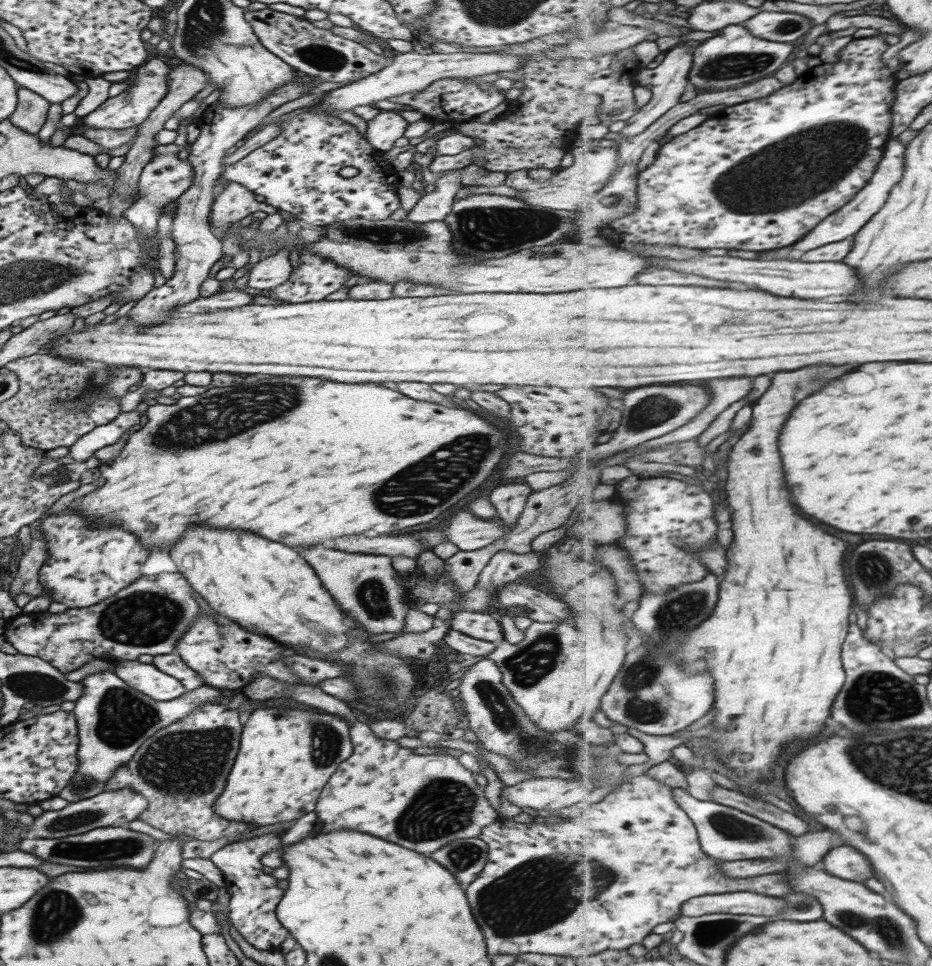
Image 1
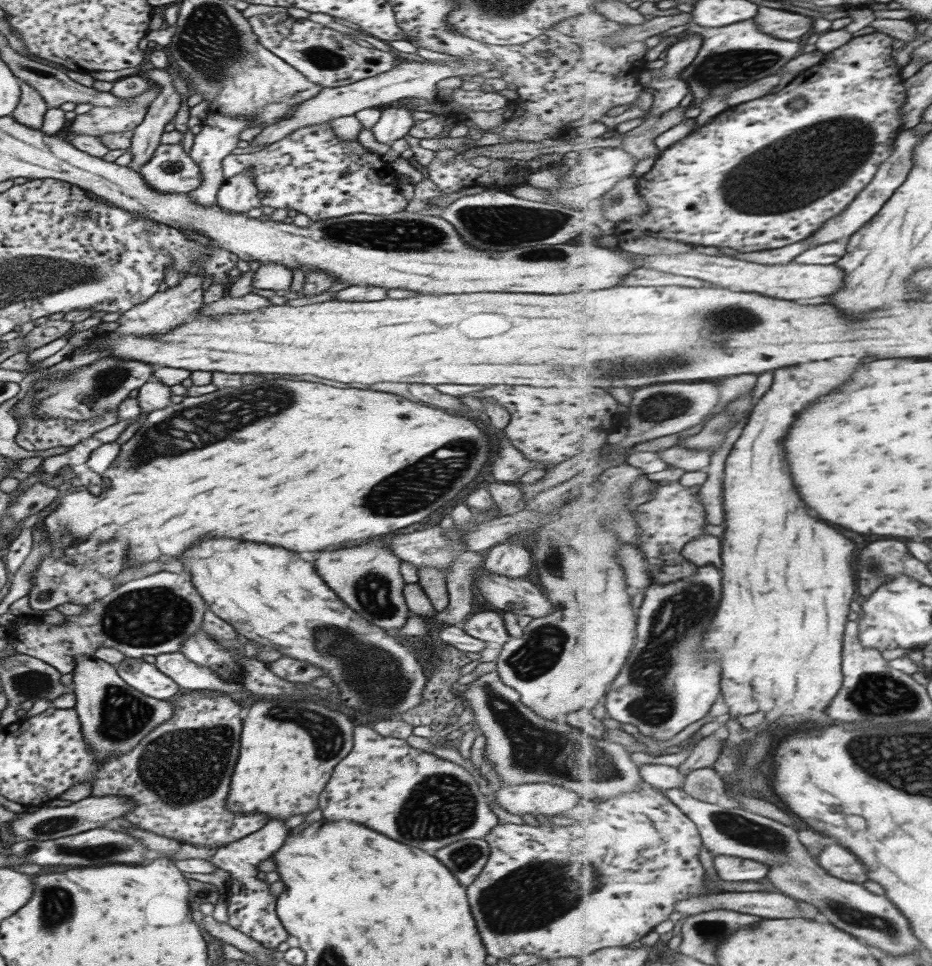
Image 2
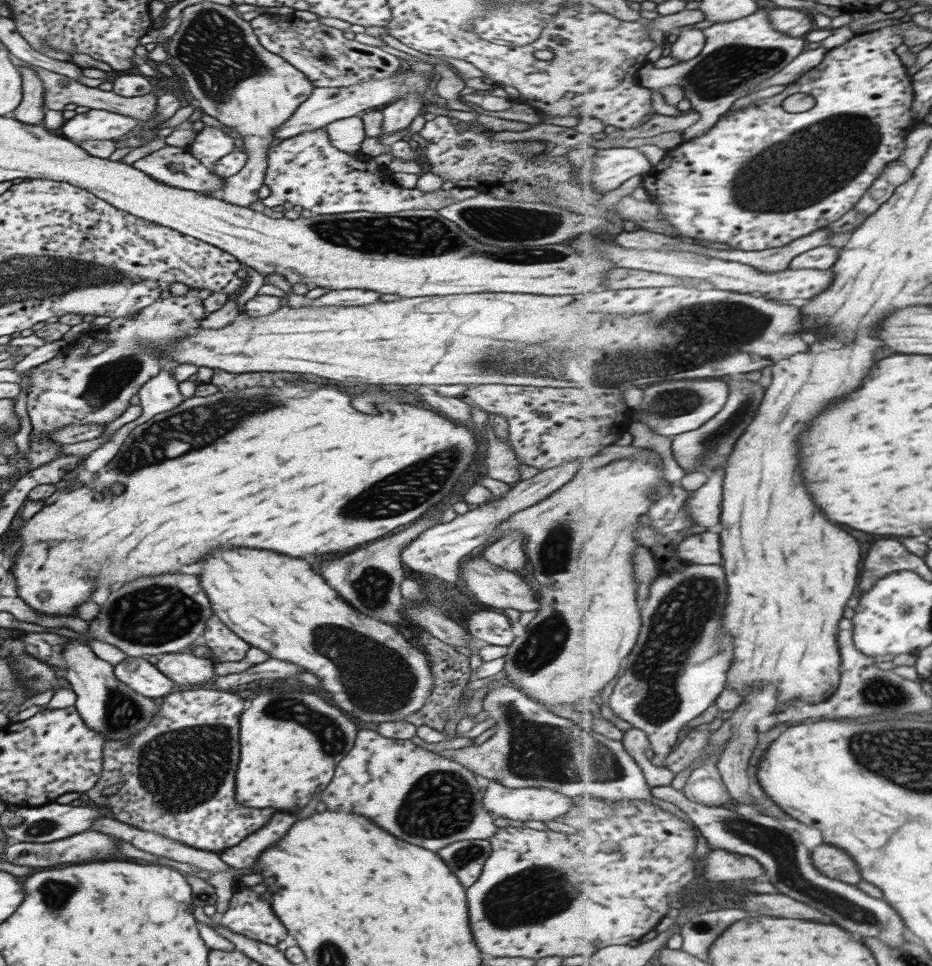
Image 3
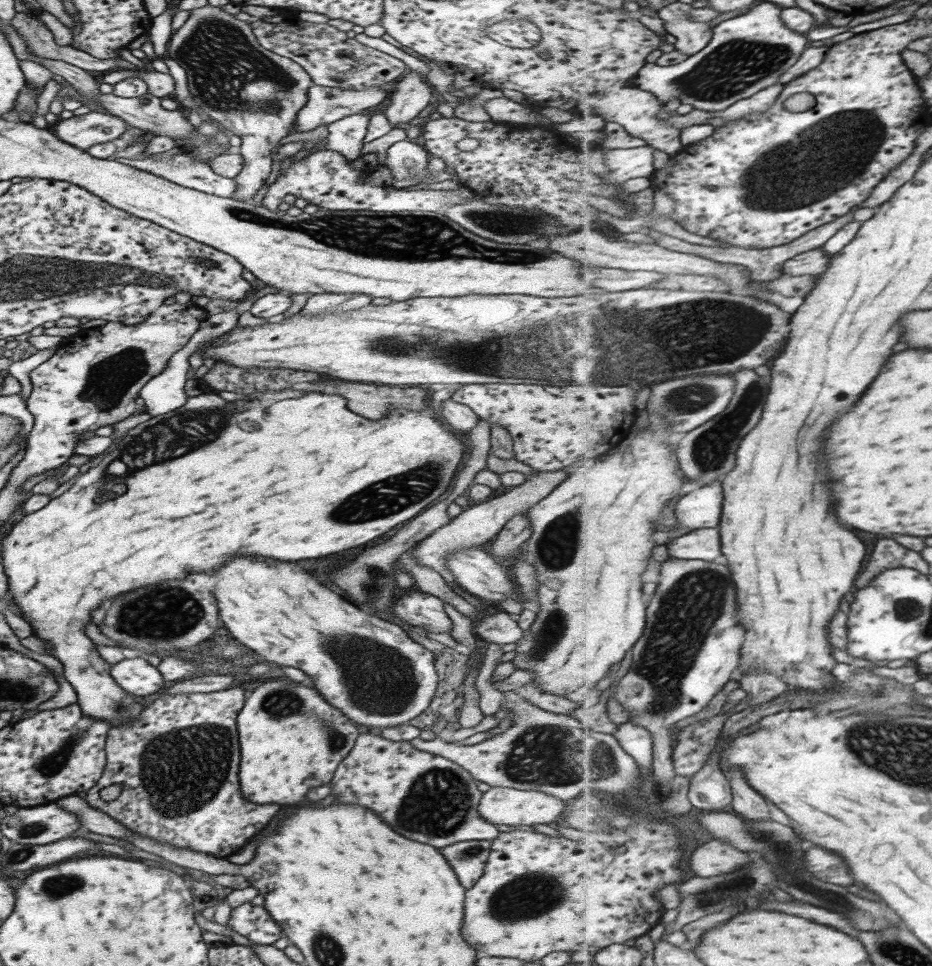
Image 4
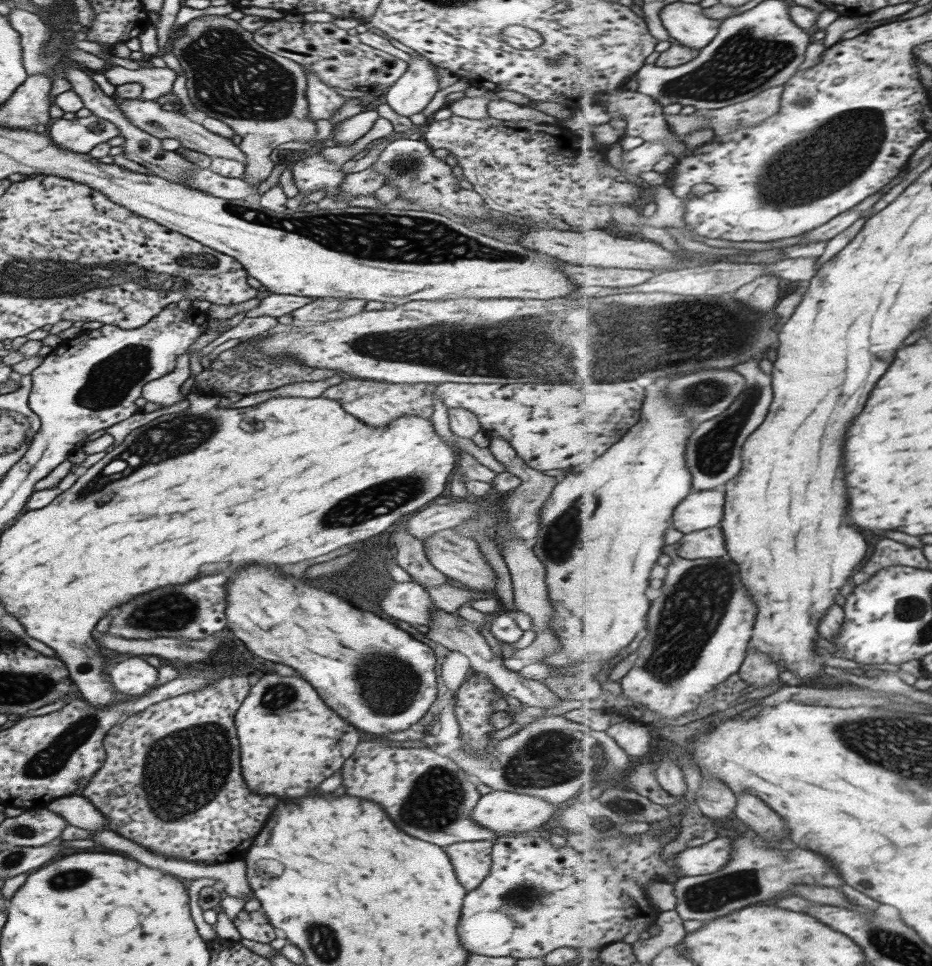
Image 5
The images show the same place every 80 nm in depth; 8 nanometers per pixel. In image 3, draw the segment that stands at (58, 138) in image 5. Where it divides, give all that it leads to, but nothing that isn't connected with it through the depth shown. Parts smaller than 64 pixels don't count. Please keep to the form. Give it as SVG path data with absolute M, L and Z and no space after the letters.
M89 109L65 119L56 133L79 145L81 141L112 140L126 134L138 120L105 110Z

